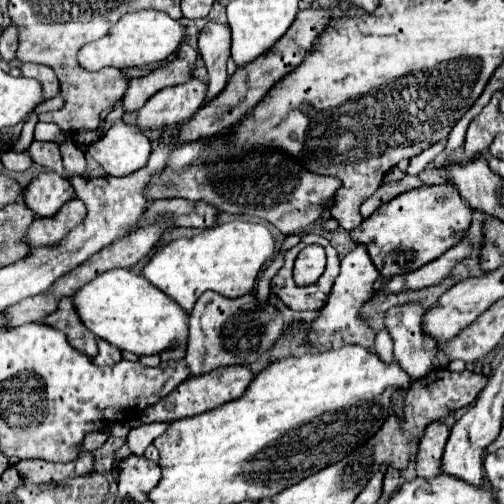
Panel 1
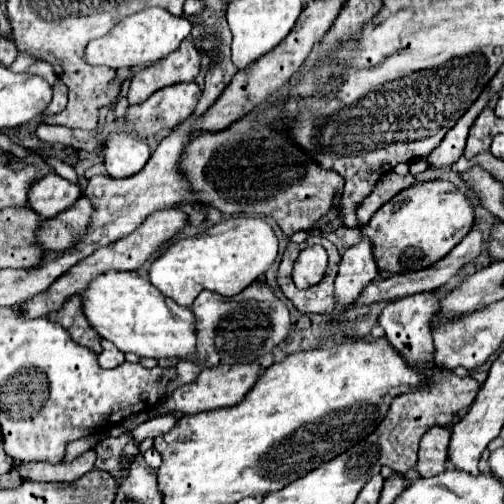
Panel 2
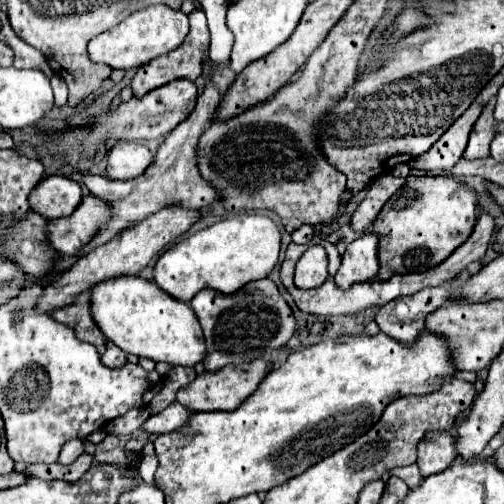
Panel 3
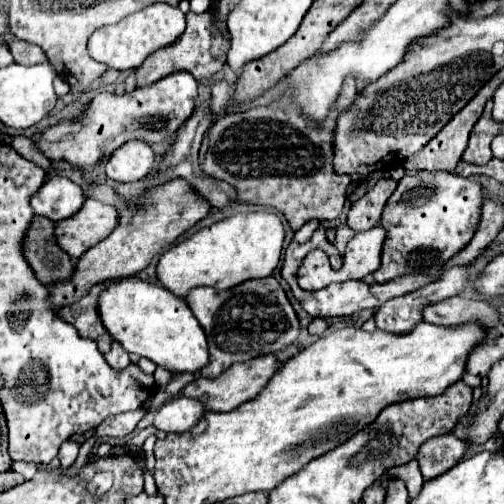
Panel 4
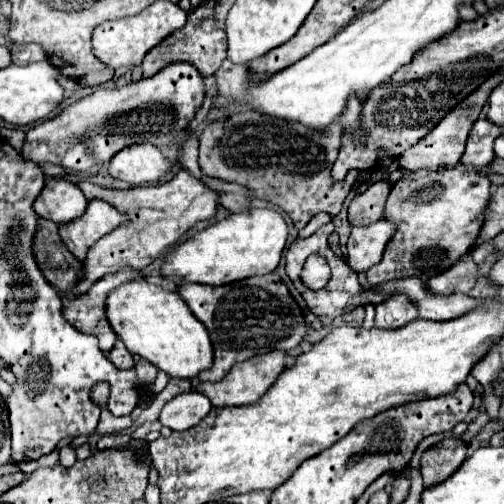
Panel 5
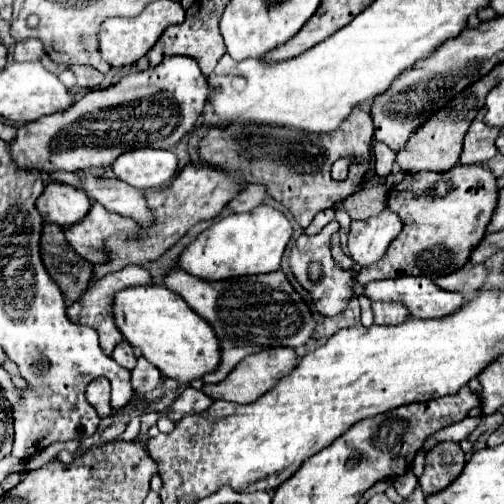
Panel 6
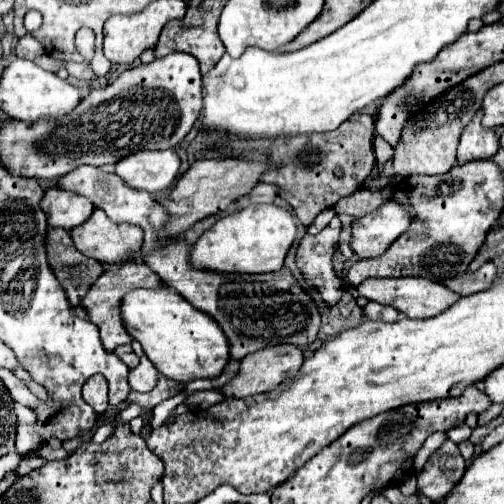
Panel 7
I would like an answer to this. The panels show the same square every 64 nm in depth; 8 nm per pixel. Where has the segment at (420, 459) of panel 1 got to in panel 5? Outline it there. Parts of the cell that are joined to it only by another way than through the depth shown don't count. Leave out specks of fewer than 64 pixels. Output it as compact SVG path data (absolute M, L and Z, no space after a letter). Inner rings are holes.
M446 438L430 446L422 454L422 476L424 484L432 486L448 478L466 458L466 442L458 438Z

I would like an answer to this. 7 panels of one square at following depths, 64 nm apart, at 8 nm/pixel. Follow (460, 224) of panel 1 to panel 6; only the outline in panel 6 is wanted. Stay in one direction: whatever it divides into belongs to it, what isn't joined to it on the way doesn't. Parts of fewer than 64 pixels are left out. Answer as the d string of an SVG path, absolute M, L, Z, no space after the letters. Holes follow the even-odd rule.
M456 164L448 172L410 172L404 176L400 184L396 184L388 194L388 210L396 212L402 220L402 232L392 240L382 260L378 260L372 266L362 268L356 274L358 284L368 284L372 280L386 280L400 274L408 276L428 276L436 278L440 274L448 274L460 266L464 266L476 248L480 240L484 238L486 226L490 222L492 210L498 202L498 188L496 188L496 176L484 168L484 166L462 166Z

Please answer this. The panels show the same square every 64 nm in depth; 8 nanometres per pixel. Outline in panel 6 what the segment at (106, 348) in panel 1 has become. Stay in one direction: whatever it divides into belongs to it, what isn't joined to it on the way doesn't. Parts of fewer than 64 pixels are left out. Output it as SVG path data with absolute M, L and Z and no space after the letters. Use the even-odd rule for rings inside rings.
M120 342L120 344L114 348L112 358L114 358L120 366L124 366L124 368L128 368L128 370L132 370L132 368L136 366L136 358L134 358L134 352L132 352L132 348L130 348L128 342Z

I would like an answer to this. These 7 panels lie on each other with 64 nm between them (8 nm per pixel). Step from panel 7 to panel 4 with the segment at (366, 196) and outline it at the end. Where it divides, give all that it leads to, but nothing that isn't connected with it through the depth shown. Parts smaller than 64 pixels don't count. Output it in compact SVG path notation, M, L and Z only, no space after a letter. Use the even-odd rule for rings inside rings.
M380 178L372 190L368 190L356 204L352 204L348 212L348 226L354 232L364 232L378 226L382 208L386 200L392 196L392 192L396 190L396 186L398 186L396 180Z

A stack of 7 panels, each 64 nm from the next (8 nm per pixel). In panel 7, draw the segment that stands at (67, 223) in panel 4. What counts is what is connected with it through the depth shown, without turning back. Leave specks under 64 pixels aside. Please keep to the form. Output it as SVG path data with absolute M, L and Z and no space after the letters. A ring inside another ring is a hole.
M96 208L92 212L92 216L80 224L80 228L72 228L70 236L74 240L74 246L78 252L82 252L88 258L94 258L100 264L120 264L122 260L134 256L140 248L142 248L142 228L136 224L128 224L128 222L112 222L104 210Z

